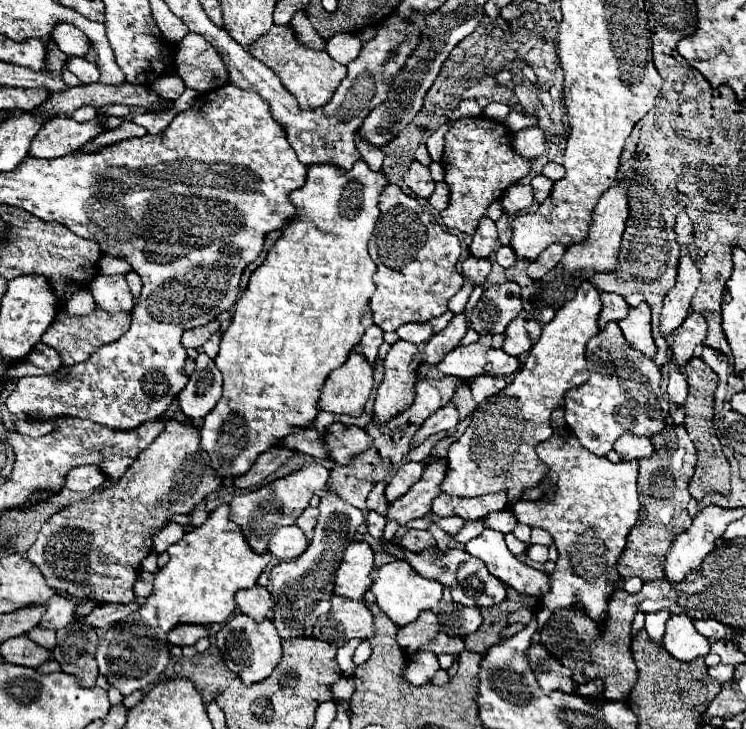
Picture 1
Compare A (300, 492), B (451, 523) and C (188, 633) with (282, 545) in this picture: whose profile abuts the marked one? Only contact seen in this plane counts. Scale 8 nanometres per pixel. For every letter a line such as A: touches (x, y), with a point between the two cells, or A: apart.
A: touches (278, 530)
B: apart
C: apart

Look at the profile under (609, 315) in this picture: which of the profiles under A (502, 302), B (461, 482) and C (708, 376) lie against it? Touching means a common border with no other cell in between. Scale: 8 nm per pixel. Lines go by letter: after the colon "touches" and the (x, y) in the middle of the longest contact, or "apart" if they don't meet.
A: apart
B: touches (599, 311)
C: apart

